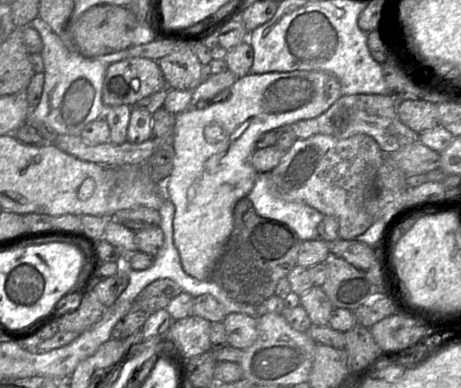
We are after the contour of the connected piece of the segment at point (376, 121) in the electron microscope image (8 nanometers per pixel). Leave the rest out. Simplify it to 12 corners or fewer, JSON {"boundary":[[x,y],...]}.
{"boundary":[[342,95],[289,127],[298,139],[366,134],[391,154],[419,141],[404,100]]}

